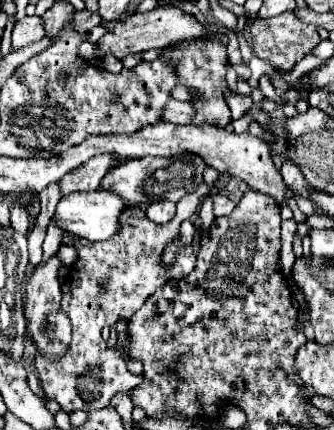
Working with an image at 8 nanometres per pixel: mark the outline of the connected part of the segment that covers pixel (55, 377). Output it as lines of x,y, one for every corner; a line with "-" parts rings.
205,182
194,191
188,193
178,201
176,215
166,225
152,223
146,213
138,207
132,207
124,211
124,225
120,225
120,233
116,237
110,237
108,241
90,243
74,239
74,247
78,251
78,259
72,265
64,285
62,285
62,309
72,321
74,339
70,349
60,359
48,359
42,355
36,355
36,369
40,385
48,399
54,399
60,403
60,407
70,413
76,409
104,409
110,405
110,399
116,393
130,393
134,385
142,381
142,375
132,375
126,367
128,361
128,343
122,345
124,353
118,353
118,341
102,339
102,329
108,327
110,331
116,329
118,321
130,321
130,317
144,305
144,301
160,287
164,287
168,281
178,281
182,277
188,277
196,265
196,255
192,251
192,245
182,247
174,263
164,267
162,253
164,247
178,237
180,223
184,219
190,219
196,213
196,207
200,205
200,197
206,197
210,193
212,185

